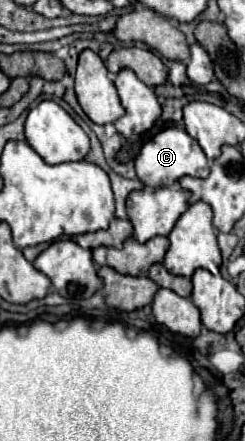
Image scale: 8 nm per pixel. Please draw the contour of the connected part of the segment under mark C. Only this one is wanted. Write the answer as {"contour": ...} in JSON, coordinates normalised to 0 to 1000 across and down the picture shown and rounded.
{"contour":[[[682,288],[584,329],[567,356],[551,361],[551,388],[559,388],[559,401],[624,429],[657,424],[657,420],[698,424],[747,397],[845,401],[853,397],[853,361],[829,351],[829,338],[812,333],[812,324],[796,324],[796,315],[780,315],[780,306],[763,306],[755,293]]]}

